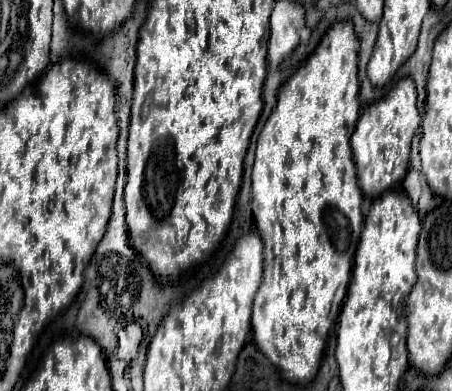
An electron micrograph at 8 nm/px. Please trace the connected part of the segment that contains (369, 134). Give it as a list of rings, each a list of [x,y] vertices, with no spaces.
[[[401,79],[387,93],[385,99],[369,105],[357,121],[357,127],[351,135],[353,161],[357,167],[359,187],[371,199],[377,199],[385,191],[399,189],[397,183],[401,183],[407,173],[409,155],[411,155],[411,141],[413,141],[413,135],[421,123],[421,115],[417,111],[415,101],[417,101],[417,93],[415,93],[413,81]]]

